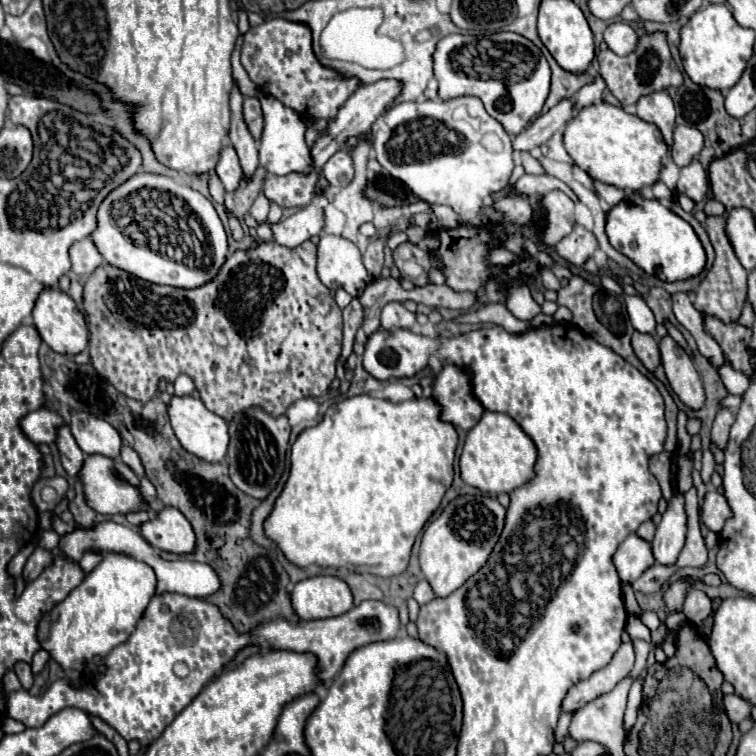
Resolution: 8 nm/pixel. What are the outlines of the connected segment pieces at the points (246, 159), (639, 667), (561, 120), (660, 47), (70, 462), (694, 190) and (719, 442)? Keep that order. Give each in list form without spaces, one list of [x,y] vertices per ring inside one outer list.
[[[234,84],[232,92],[230,92],[230,112],[232,112],[232,122],[230,122],[230,130],[228,130],[228,138],[232,142],[232,146],[236,148],[236,154],[240,158],[242,170],[246,176],[250,176],[256,166],[258,166],[258,148],[256,148],[256,140],[252,138],[252,134],[248,132],[244,118],[242,118],[242,92],[238,90],[238,86]]]
[[[632,640],[632,644],[636,648],[636,662],[634,662],[632,670],[636,670],[636,676],[640,676],[640,672],[646,668],[646,658],[648,658],[650,644],[644,642],[644,640]]]
[[[562,100],[558,106],[554,106],[550,112],[538,116],[524,132],[520,132],[514,140],[512,140],[512,148],[516,152],[532,152],[534,148],[540,148],[542,144],[546,144],[550,140],[550,136],[564,128],[566,122],[574,116],[574,102],[570,100]]]
[[[664,32],[640,34],[640,42],[636,50],[630,52],[628,56],[616,56],[612,50],[600,50],[598,62],[600,62],[600,74],[608,90],[614,94],[614,98],[618,98],[622,106],[636,104],[640,96],[646,96],[650,92],[682,84],[682,74],[670,56],[670,48]]]
[[[62,426],[60,430],[58,430],[58,448],[60,448],[60,458],[62,458],[62,466],[64,466],[64,470],[72,476],[72,478],[76,478],[76,480],[80,480],[80,468],[84,466],[84,460],[86,460],[86,454],[78,448],[78,444],[76,444],[76,440],[74,440],[74,436],[72,436],[72,432],[70,432],[70,428],[68,426]]]
[[[694,160],[692,164],[688,164],[680,170],[680,180],[678,180],[676,190],[680,194],[686,194],[694,202],[704,200],[704,196],[708,192],[708,174],[698,160]]]
[[[720,410],[716,414],[716,420],[712,424],[712,434],[710,434],[710,440],[712,444],[716,444],[720,450],[726,448],[726,442],[728,442],[728,432],[730,432],[730,426],[734,422],[734,416],[730,414],[730,410]]]

